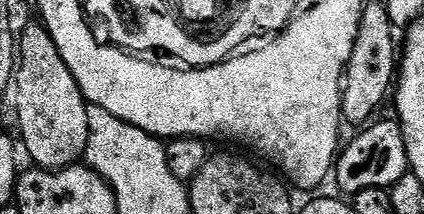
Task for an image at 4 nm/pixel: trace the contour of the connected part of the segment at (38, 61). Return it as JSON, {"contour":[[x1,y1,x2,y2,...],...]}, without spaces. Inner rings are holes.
{"contour":[[30,22,21,29,20,63,16,68,16,88,18,84,18,128,22,131,22,140,28,144,28,152,42,170,57,170,75,167,85,157,90,146,91,109,82,94,82,88,76,82,73,70,64,62,56,42,42,22]]}

